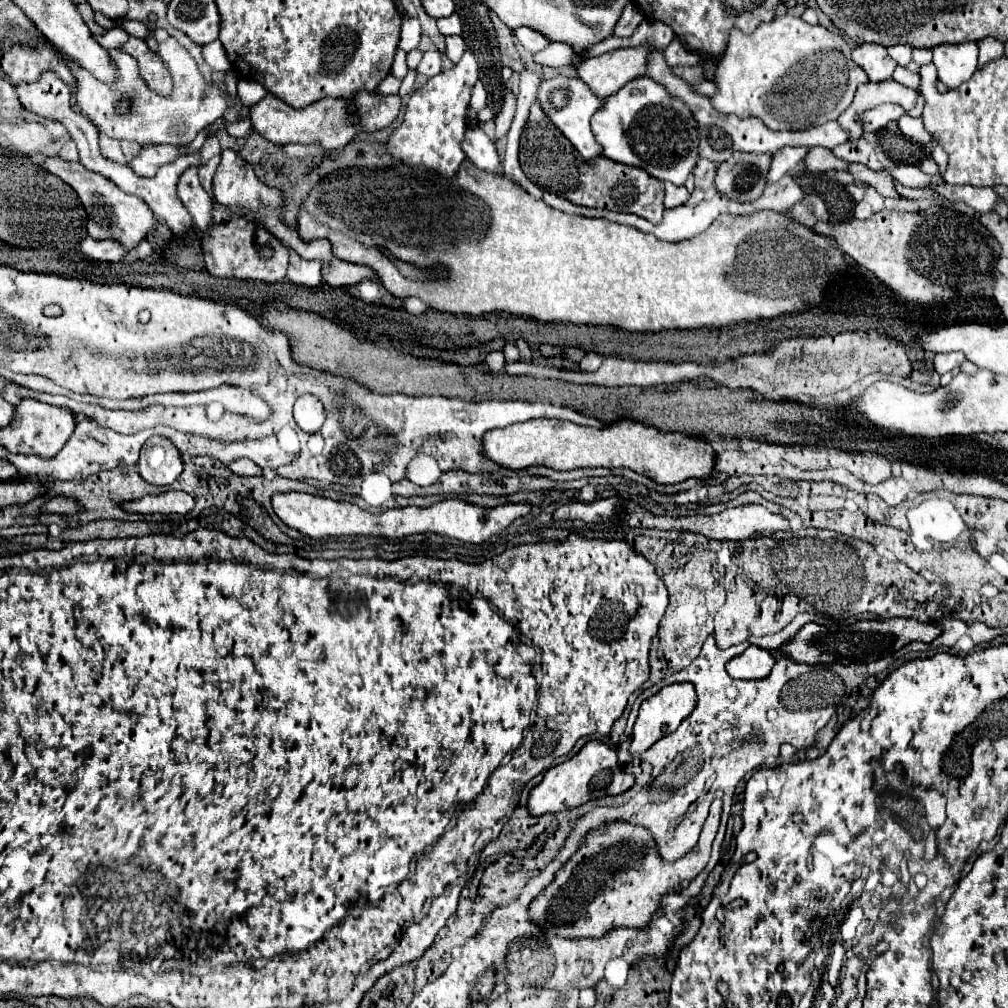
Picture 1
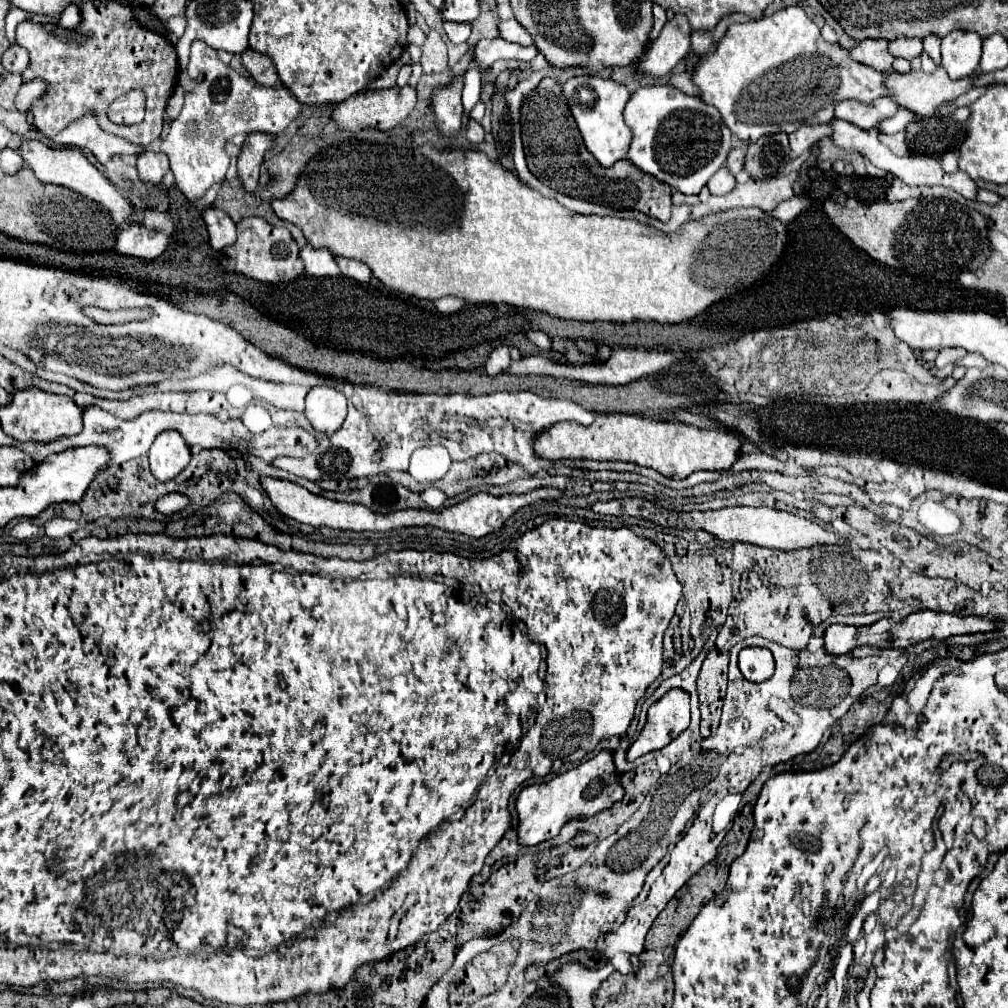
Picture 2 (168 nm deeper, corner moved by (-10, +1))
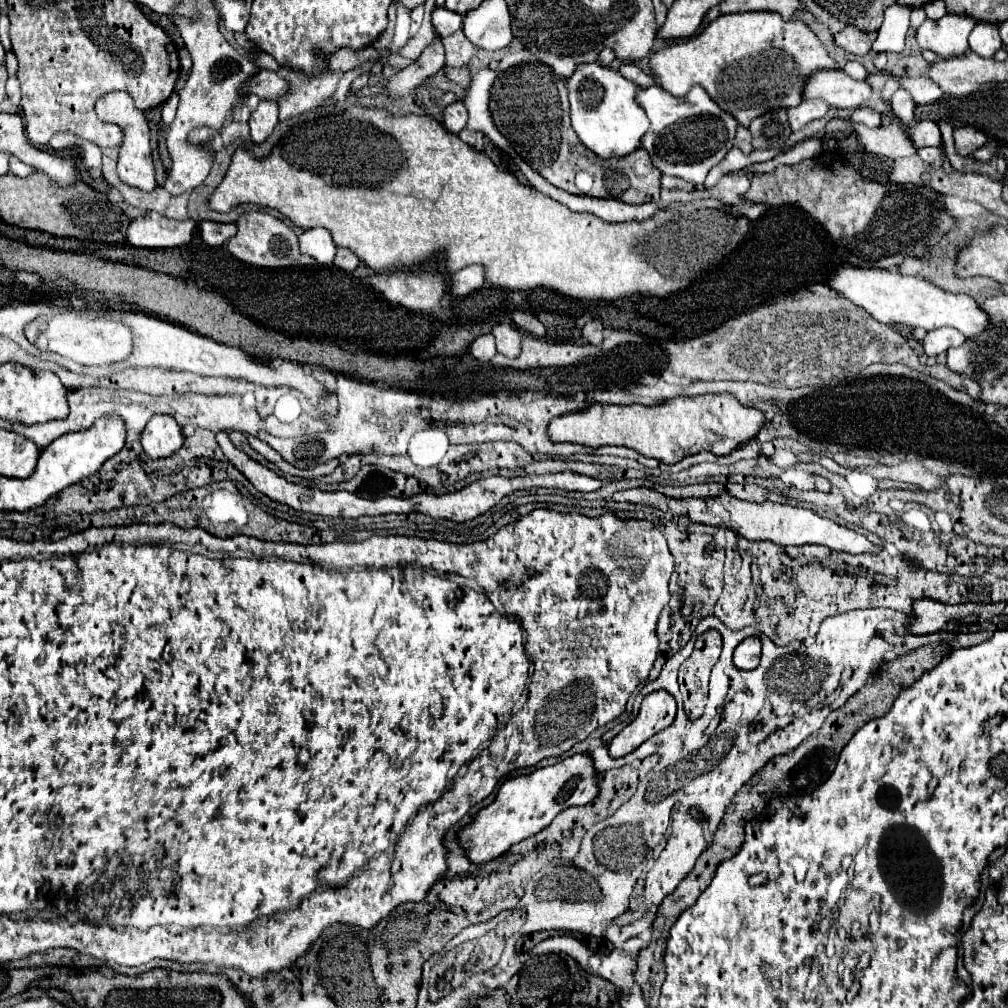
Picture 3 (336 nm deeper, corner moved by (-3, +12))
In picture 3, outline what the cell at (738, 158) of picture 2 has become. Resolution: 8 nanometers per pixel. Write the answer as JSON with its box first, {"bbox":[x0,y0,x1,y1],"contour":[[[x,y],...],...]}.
{"bbox":[736,126,752,154],"contour":[[[738,126],[738,130],[736,130],[736,146],[744,152],[744,154],[750,154],[752,152],[752,146],[750,146],[750,132],[748,132],[748,128],[744,128],[744,126]]]}

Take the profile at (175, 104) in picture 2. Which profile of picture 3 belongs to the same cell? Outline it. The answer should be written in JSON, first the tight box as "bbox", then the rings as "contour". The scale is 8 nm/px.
{"bbox":[96,92,154,190],"contour":[[[108,92],[96,100],[96,114],[104,122],[112,122],[124,128],[124,140],[120,146],[118,156],[118,176],[124,184],[140,188],[140,190],[154,190],[154,162],[152,162],[152,148],[150,148],[150,126],[142,110],[134,106],[132,96],[128,92]]]}

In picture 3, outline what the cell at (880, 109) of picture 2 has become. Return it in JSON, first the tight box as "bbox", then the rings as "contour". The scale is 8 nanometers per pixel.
{"bbox":[804,70,872,110],"contour":[[[844,70],[814,72],[804,88],[806,98],[820,98],[840,110],[856,110],[872,92],[870,84],[852,80]]]}

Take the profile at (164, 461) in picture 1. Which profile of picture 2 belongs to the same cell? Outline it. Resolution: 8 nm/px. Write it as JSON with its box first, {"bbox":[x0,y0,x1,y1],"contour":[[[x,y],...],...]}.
{"bbox":[149,431,191,481],"contour":[[[177,431],[159,433],[149,449],[151,473],[159,481],[169,481],[179,475],[189,465],[189,459],[191,451]]]}

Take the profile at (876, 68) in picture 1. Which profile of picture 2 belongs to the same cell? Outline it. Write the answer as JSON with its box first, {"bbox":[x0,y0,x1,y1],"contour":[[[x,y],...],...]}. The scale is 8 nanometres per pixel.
{"bbox":[849,39,893,71],"contour":[[[863,39],[859,41],[859,45],[849,49],[849,55],[853,61],[869,65],[877,71],[891,69],[891,63],[893,63],[893,55],[889,55],[887,41],[883,39]]]}

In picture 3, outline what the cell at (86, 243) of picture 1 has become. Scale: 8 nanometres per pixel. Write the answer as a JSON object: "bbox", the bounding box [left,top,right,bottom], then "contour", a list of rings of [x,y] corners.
{"bbox":[126,212,196,248],"contour":[[[146,212],[130,220],[126,242],[136,248],[174,248],[188,244],[196,228],[194,220],[172,220],[158,212]]]}

